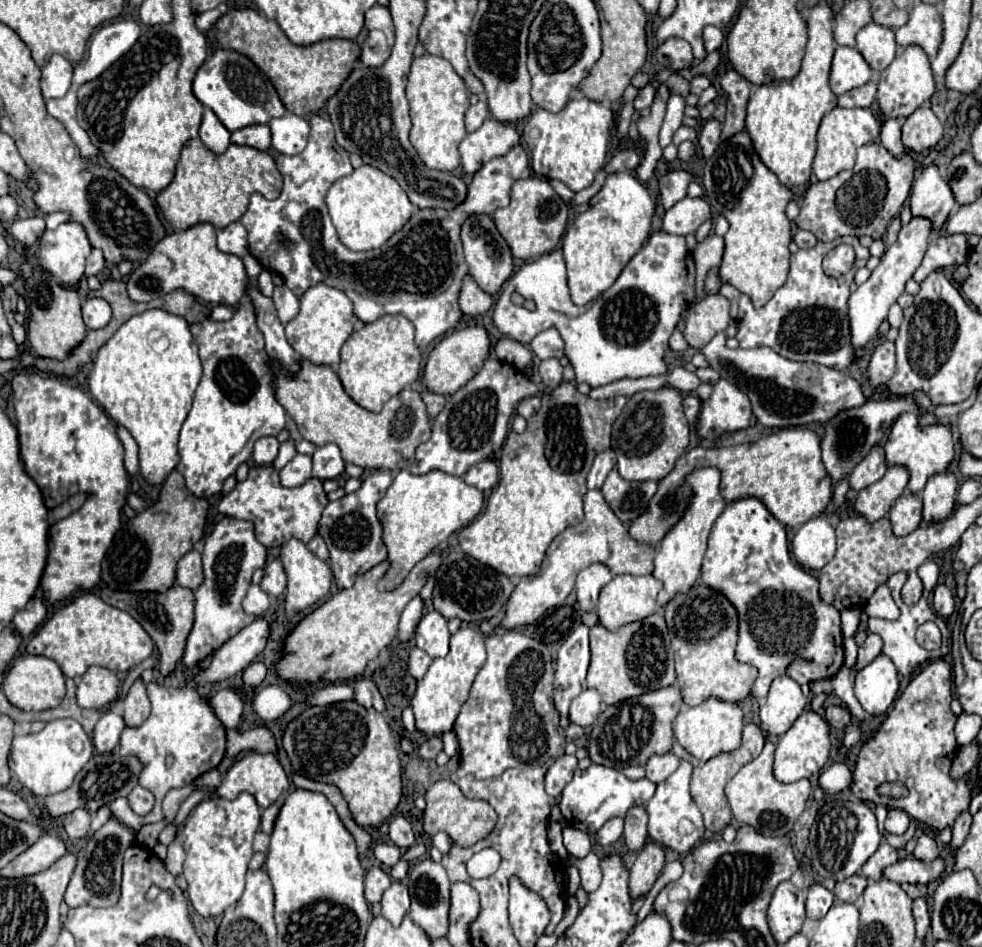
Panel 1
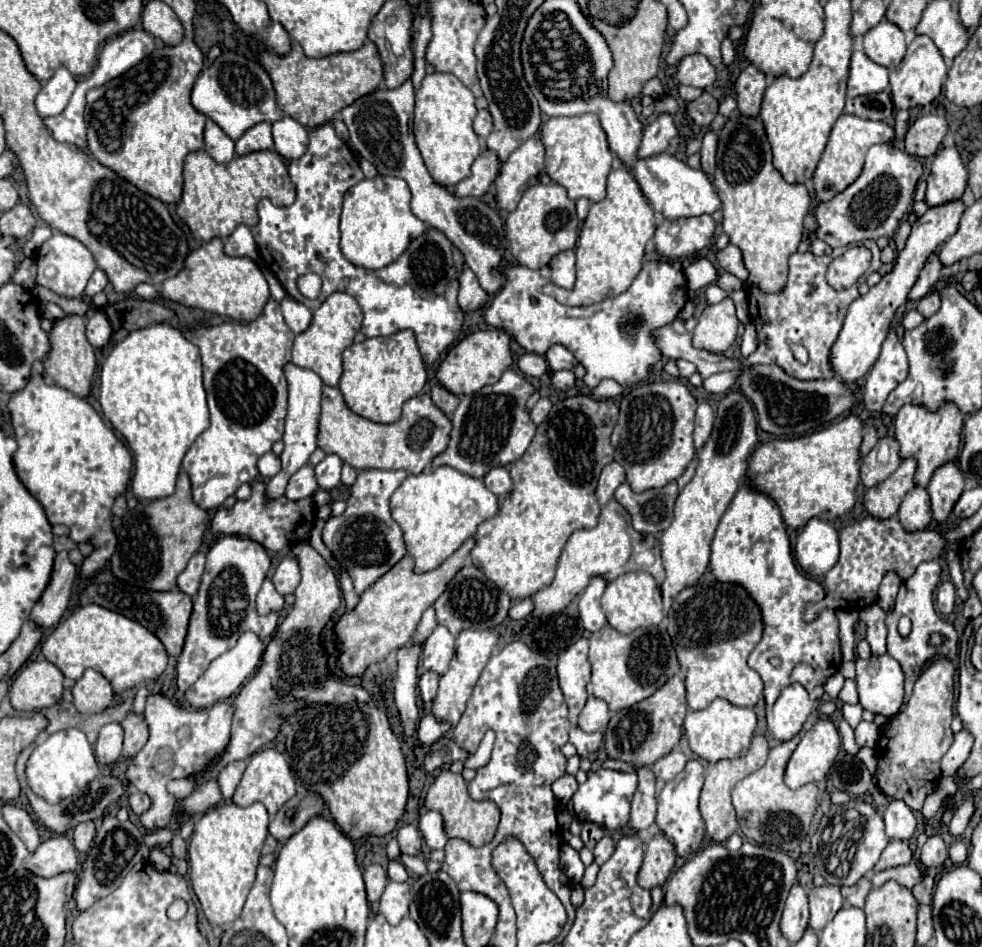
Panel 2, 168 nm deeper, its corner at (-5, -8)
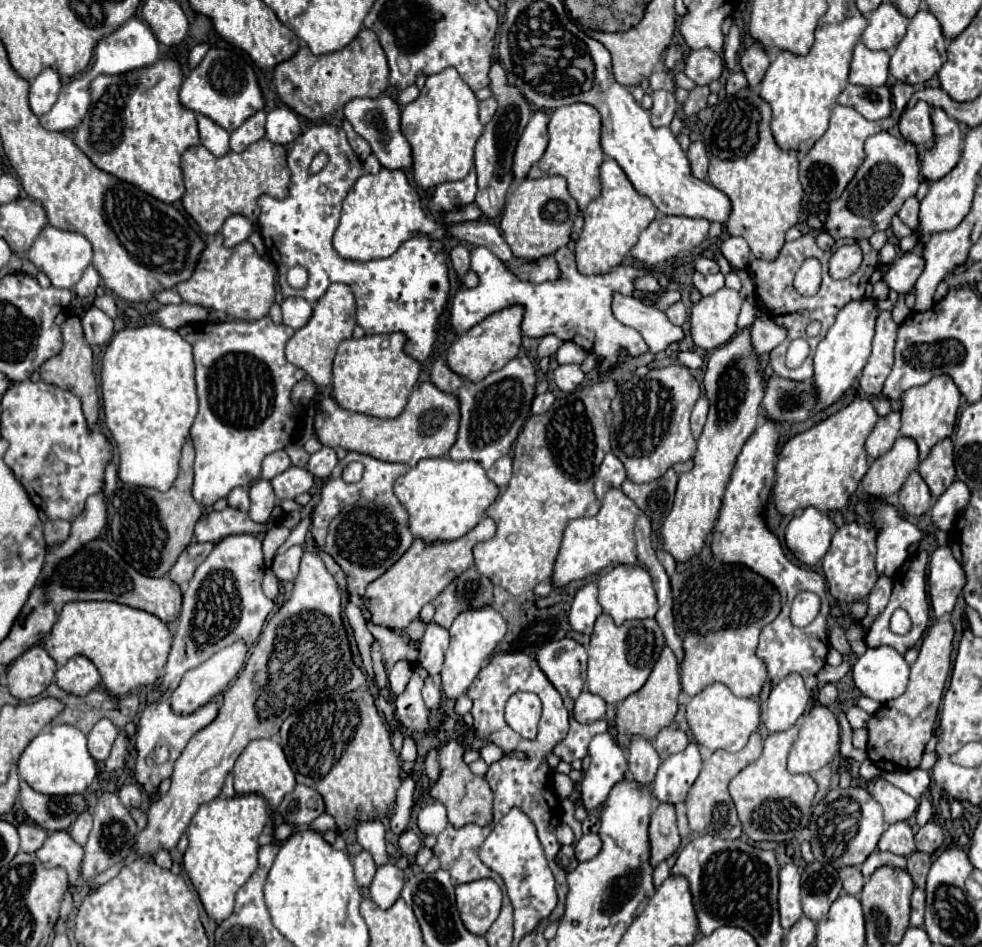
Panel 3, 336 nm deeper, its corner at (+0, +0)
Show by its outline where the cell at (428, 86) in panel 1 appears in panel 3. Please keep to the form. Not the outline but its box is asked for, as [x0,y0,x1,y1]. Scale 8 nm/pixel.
[401,68,483,190]

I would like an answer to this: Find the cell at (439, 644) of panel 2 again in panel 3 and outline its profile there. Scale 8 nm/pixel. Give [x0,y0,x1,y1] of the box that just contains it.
[419,624,449,674]

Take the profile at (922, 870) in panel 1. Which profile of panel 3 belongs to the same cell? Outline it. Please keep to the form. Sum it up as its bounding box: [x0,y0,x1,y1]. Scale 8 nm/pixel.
[861,852,907,878]

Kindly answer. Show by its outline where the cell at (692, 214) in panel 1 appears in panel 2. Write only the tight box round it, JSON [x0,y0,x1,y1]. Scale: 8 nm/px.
[654,214,716,260]

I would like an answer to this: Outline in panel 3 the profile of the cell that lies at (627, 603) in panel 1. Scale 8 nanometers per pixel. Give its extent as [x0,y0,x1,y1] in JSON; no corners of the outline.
[599,566,657,624]

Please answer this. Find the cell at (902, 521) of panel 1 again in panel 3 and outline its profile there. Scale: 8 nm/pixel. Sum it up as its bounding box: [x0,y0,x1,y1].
[899,472,933,516]

